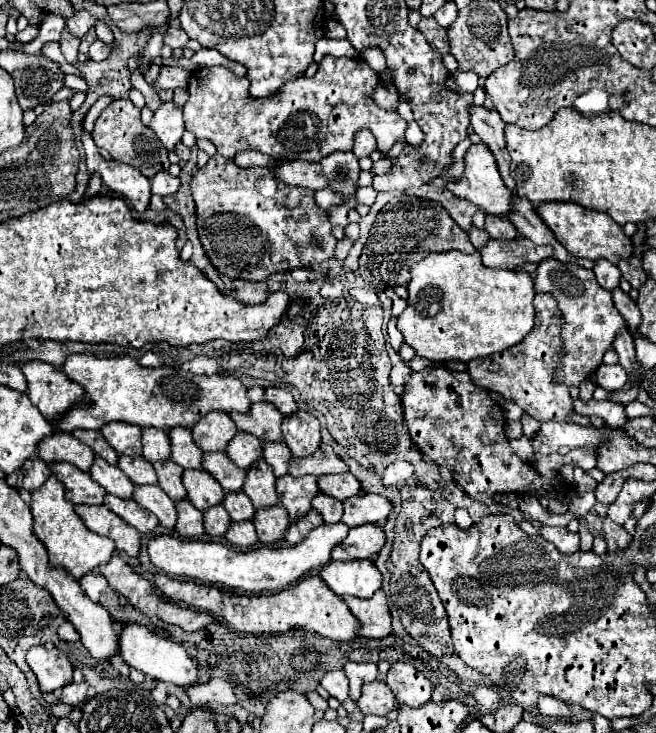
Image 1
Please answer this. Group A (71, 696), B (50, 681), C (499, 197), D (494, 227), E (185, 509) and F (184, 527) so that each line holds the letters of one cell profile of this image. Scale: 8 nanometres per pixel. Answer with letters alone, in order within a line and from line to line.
A
B
C
D
E F

